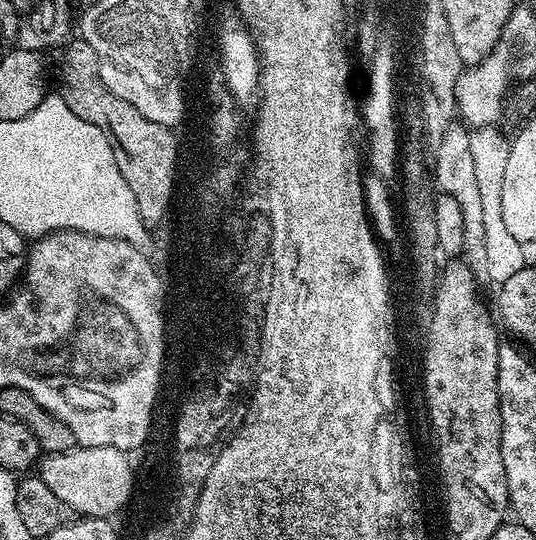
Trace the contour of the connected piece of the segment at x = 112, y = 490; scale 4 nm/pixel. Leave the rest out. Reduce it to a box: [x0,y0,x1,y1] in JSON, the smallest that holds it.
[36,445,136,519]

